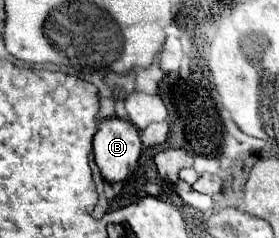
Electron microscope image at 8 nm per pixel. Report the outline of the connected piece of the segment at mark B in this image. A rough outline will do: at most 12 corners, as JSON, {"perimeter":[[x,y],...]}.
{"perimeter":[[118,116],[98,122],[94,158],[104,180],[136,170],[140,130]]}

